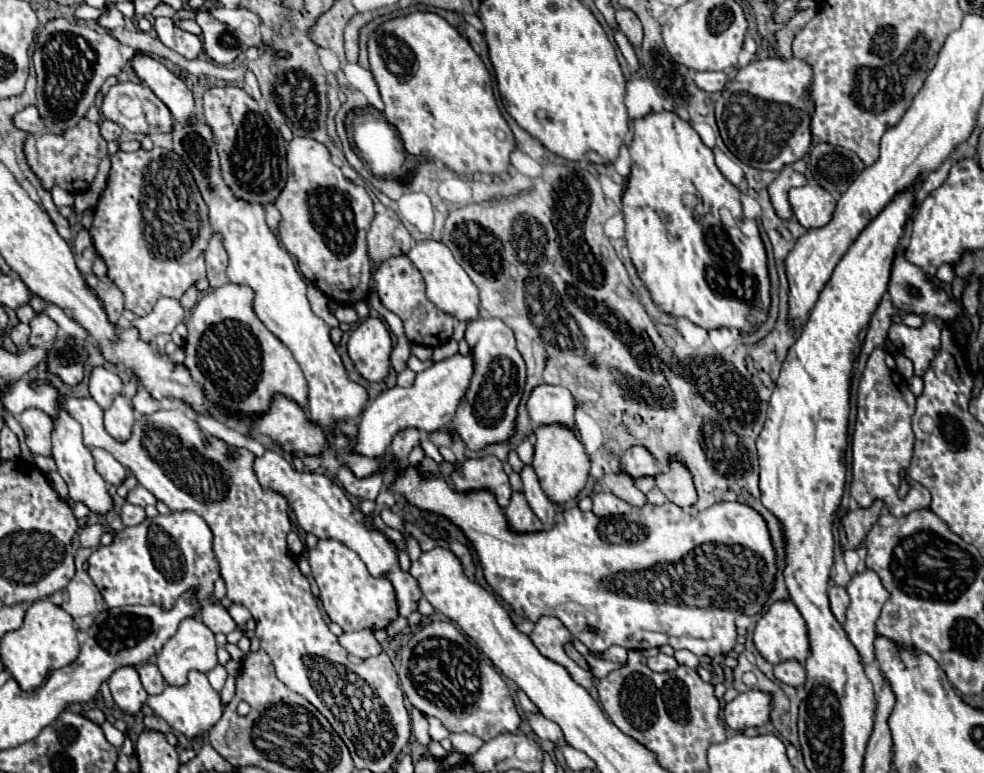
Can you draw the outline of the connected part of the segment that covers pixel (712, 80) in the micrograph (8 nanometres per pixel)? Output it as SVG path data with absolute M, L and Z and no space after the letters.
M696 72L694 82L704 92L720 92L726 86L726 74L724 72Z

